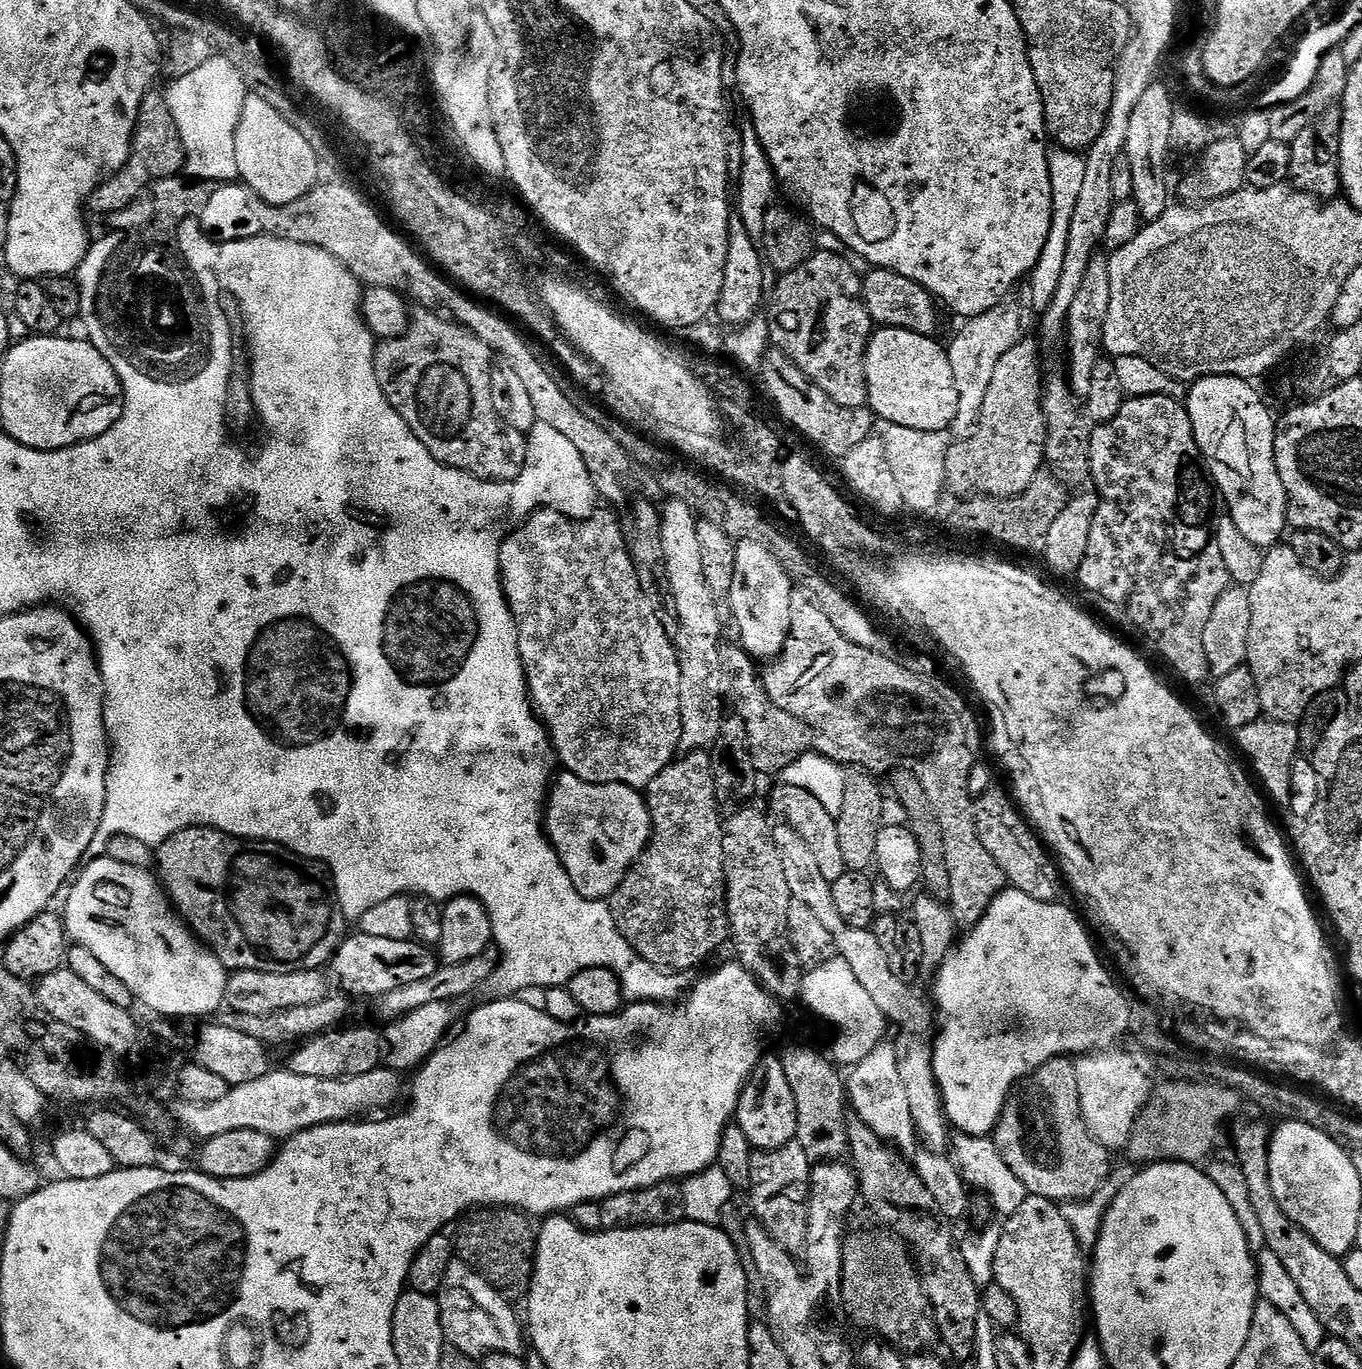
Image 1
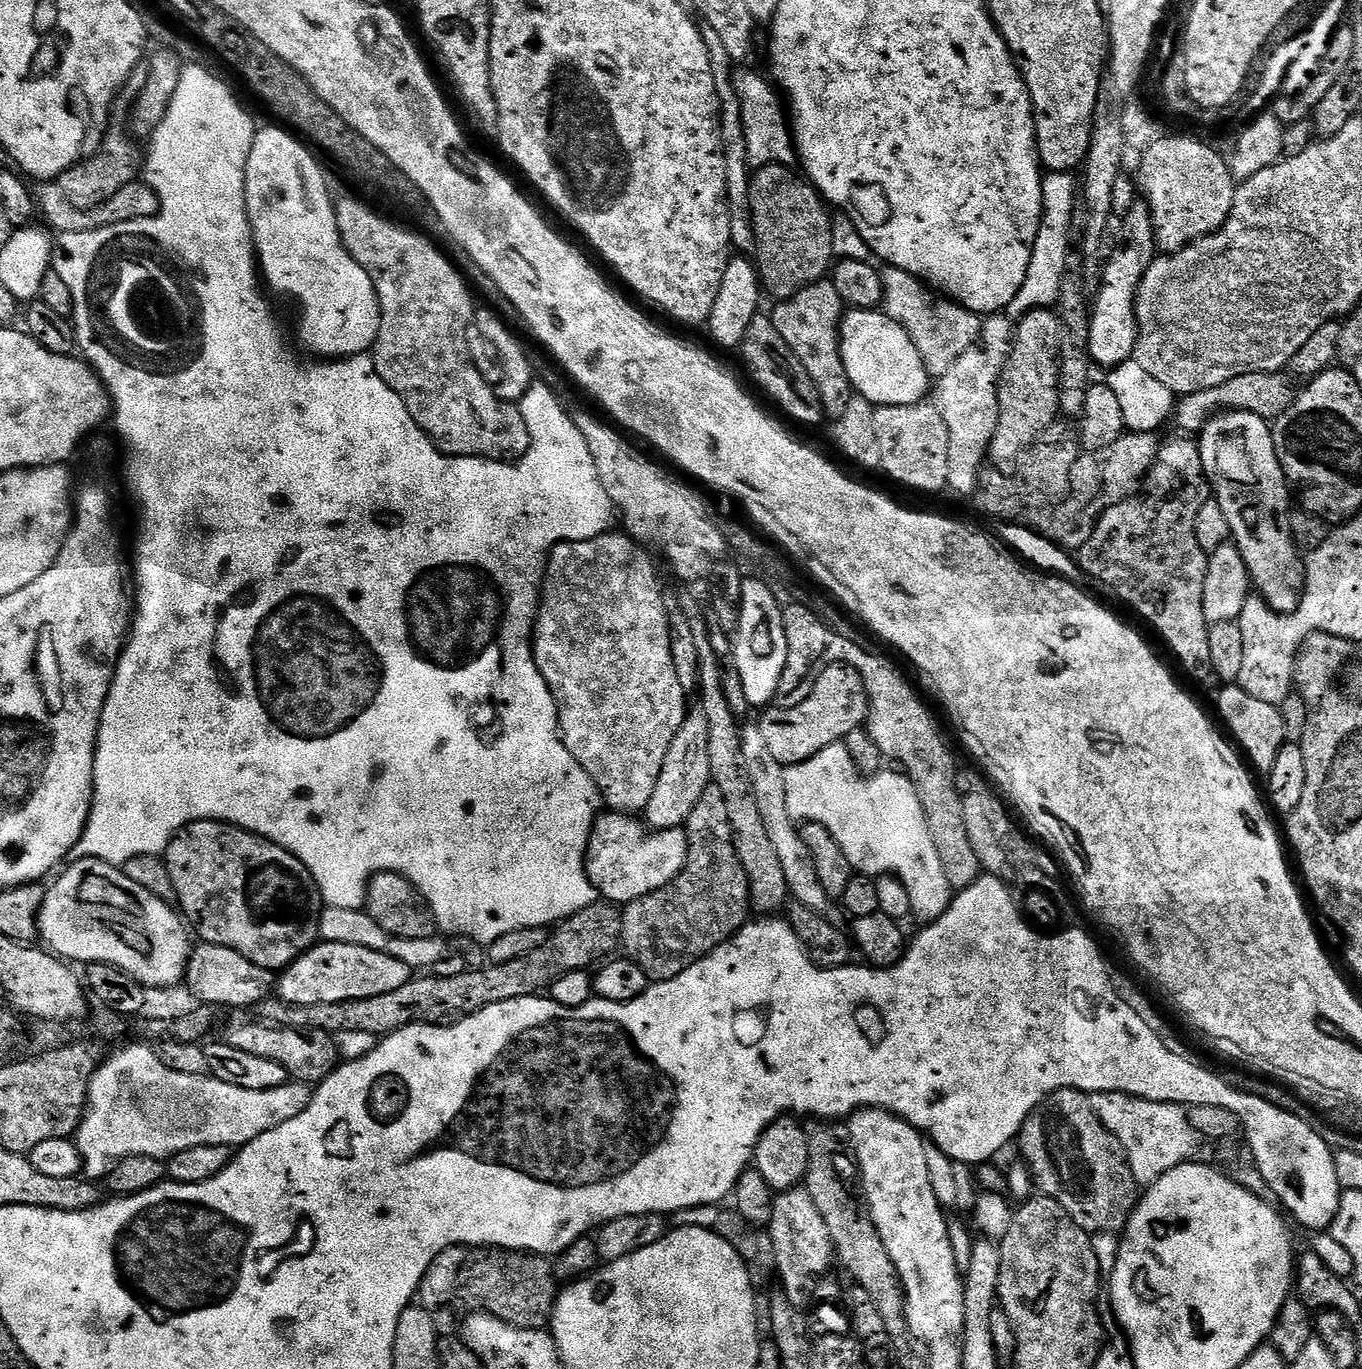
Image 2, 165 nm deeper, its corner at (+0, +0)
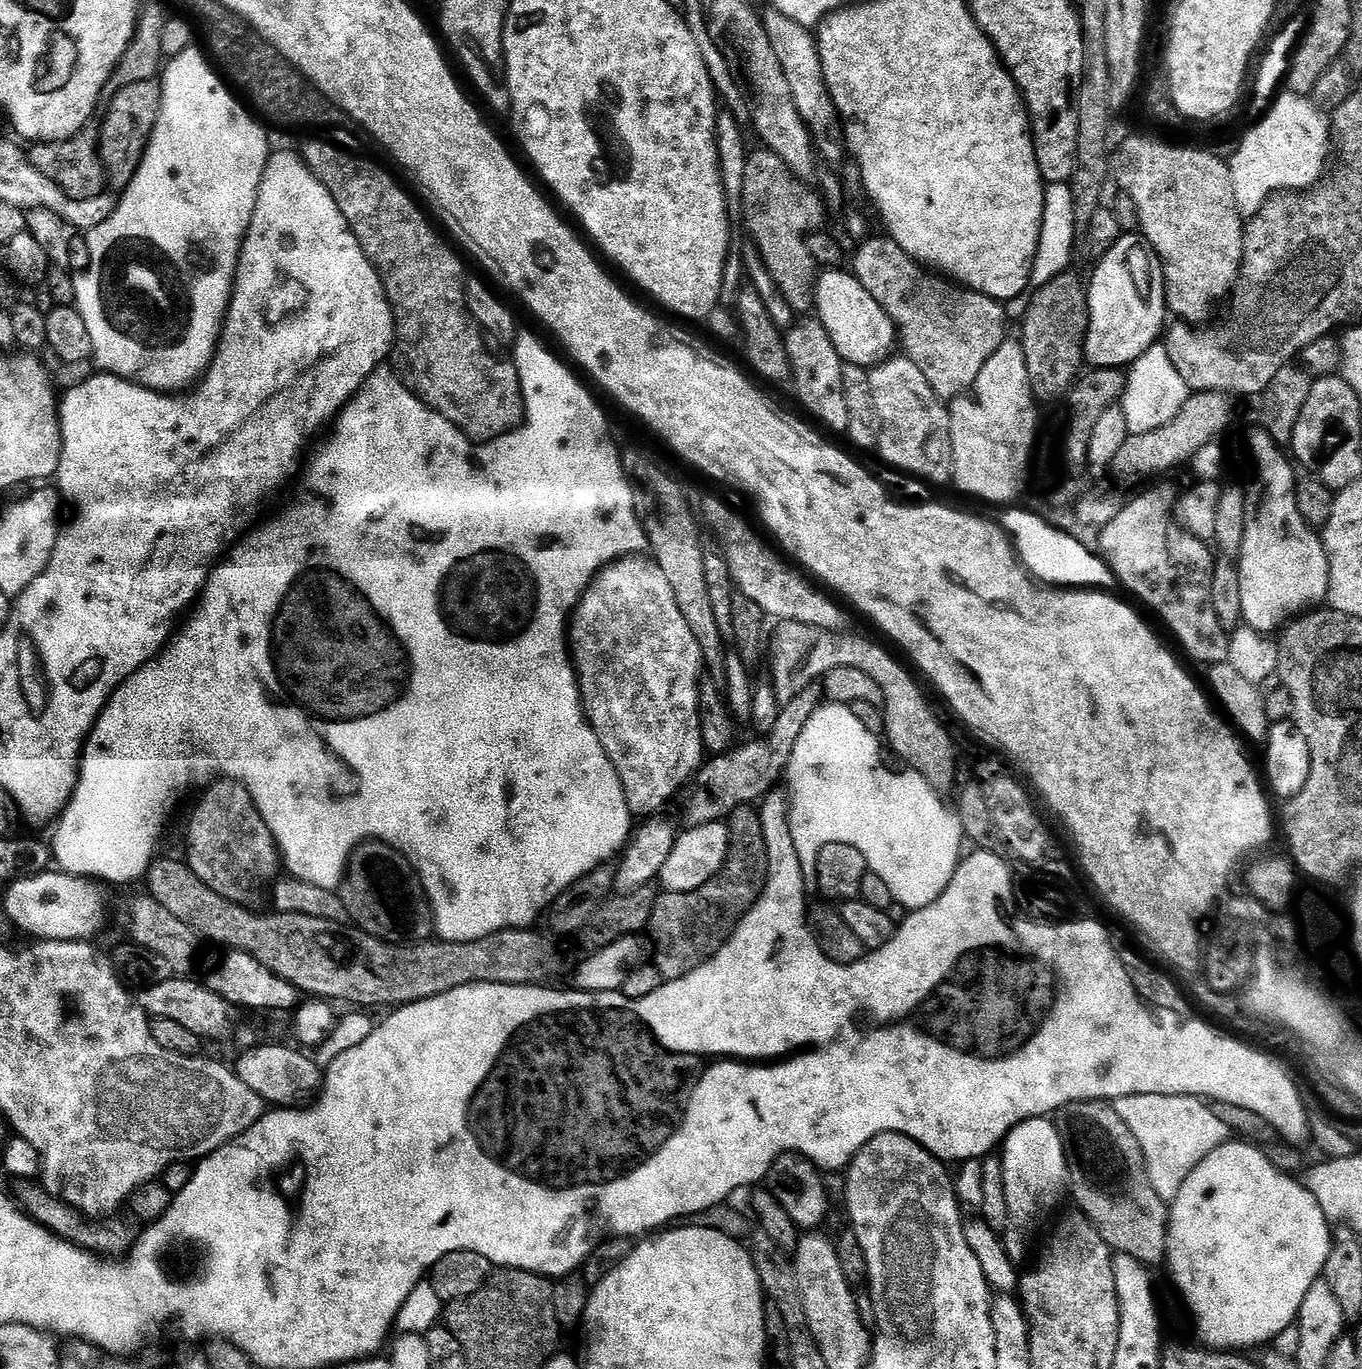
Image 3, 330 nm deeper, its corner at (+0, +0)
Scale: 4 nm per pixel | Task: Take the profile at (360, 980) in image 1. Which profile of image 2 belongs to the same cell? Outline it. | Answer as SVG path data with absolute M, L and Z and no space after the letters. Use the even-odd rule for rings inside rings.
M322 940L281 971L276 980L276 996L294 1005L372 998L404 986L413 974L414 970L402 960L386 953Z

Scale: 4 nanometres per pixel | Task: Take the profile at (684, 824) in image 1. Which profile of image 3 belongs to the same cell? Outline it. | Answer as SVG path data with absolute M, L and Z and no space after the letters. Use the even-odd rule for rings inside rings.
M737 810L730 817L730 843L728 857L724 859L722 870L710 882L689 892L661 891L652 901L652 913L646 929L647 943L650 945L650 960L656 963L656 972L661 981L677 980L702 966L732 936L732 931L740 925L740 919L756 905L758 897L764 893L764 881L768 879L766 846L762 838L762 826L755 815L747 816L747 811Z

